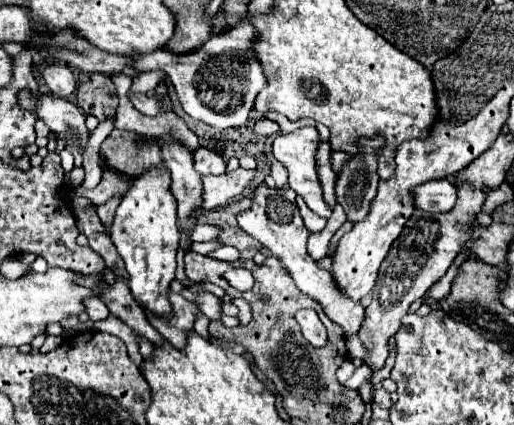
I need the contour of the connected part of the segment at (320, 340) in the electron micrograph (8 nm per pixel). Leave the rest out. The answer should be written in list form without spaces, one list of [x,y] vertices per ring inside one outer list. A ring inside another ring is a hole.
[[[300,309],[294,317],[296,317],[298,325],[300,325],[304,339],[306,339],[310,345],[321,348],[324,343],[327,343],[327,331],[318,318],[316,311],[312,309]]]

